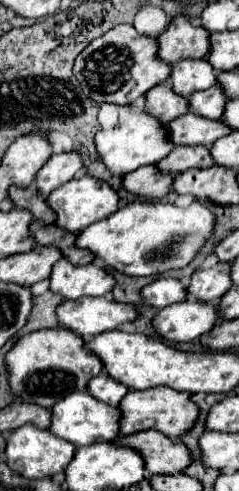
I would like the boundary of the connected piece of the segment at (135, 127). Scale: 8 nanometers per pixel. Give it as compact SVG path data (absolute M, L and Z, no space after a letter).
M120 106L120 122L112 130L100 130L96 134L96 152L110 174L124 176L128 172L138 170L140 166L150 166L160 162L174 146L166 136L166 128L152 116L144 114L142 110L134 112L130 106Z

